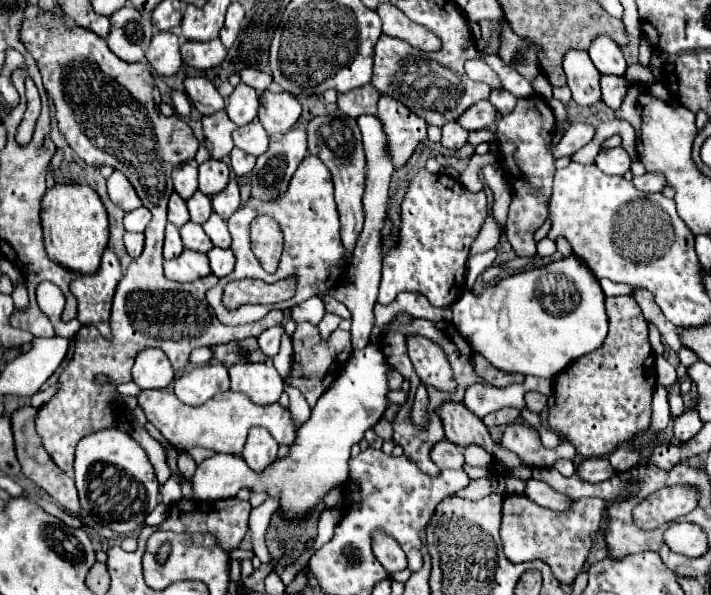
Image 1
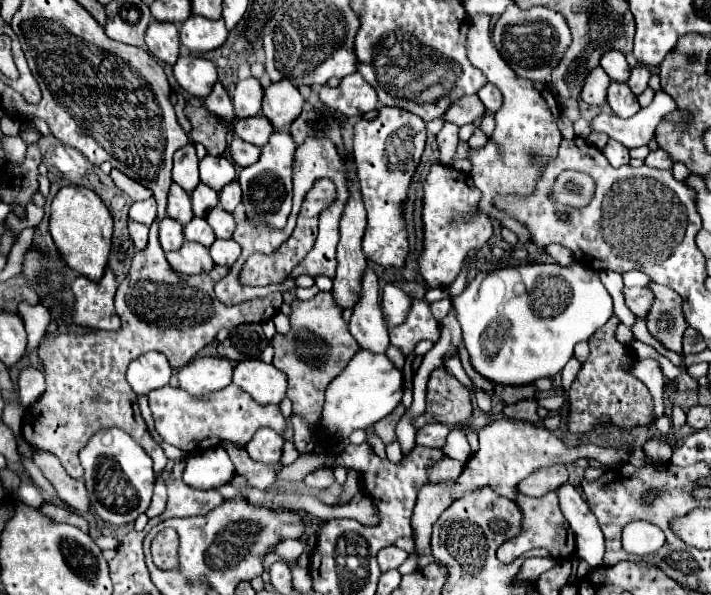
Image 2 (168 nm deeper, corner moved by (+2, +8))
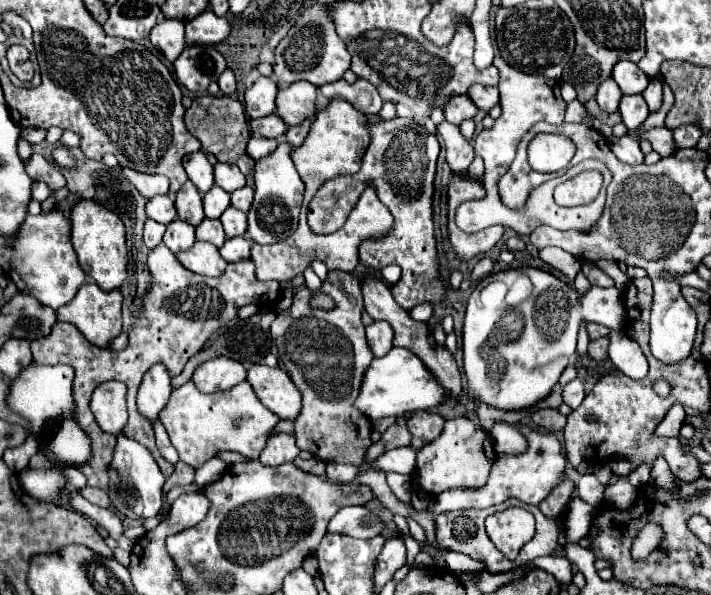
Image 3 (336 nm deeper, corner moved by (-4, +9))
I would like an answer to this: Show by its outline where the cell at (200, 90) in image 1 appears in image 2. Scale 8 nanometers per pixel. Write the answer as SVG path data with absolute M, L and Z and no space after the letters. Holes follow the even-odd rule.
M189 55L177 59L173 65L173 75L187 93L205 99L217 81L217 67L209 59Z

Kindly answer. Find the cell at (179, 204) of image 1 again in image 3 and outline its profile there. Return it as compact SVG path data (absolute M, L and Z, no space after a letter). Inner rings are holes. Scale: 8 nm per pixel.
M189 180L177 192L175 208L177 208L179 218L189 222L191 226L197 226L205 218L203 206L201 206L201 194L199 194L199 190Z

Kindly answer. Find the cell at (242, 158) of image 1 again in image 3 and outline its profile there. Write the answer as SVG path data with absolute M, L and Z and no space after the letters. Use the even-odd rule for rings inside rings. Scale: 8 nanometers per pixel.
M251 136L247 142L247 154L253 160L261 160L265 156L269 156L277 146L277 140L269 140L269 138L259 138L259 136Z

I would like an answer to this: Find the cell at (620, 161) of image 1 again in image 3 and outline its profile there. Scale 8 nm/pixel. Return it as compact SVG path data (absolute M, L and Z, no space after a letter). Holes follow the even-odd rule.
M631 134L621 136L621 138L611 136L609 138L609 148L625 164L643 164L643 158L645 156L643 156L643 152L639 148L639 142Z

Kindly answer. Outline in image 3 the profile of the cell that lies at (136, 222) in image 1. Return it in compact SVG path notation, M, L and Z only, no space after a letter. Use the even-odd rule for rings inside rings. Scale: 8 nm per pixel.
M165 194L153 196L151 200L147 200L145 212L147 212L147 218L151 218L155 222L161 222L161 224L169 224L177 218L177 212L175 212L175 206L173 206L171 198L165 196Z

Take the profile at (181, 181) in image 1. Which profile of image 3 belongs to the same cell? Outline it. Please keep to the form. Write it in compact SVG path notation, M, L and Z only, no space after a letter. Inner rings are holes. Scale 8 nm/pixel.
M203 150L187 154L183 158L183 168L185 168L189 180L199 188L201 194L205 194L213 186L213 166L209 164Z

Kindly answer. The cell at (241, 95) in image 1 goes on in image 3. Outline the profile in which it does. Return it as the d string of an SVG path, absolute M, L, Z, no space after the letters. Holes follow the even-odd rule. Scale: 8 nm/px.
M257 78L251 88L245 90L245 110L249 118L261 118L275 112L277 84L271 78Z

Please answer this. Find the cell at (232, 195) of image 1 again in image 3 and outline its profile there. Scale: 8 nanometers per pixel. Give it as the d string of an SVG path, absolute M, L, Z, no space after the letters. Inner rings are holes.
M243 186L235 192L231 192L231 206L235 206L241 212L249 210L251 200L253 200L253 188L249 188L249 186Z

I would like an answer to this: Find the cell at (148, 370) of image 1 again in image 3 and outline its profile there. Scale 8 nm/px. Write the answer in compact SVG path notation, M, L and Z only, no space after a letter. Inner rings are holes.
M163 362L153 364L141 384L139 384L139 392L137 392L137 408L143 416L147 416L151 422L157 420L159 410L167 404L169 394L171 394L171 376L167 372L167 368L163 366Z

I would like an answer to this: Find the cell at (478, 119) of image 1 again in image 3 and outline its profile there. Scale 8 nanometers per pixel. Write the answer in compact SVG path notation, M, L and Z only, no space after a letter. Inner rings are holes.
M463 94L463 96L451 98L451 100L447 102L447 108L443 108L443 112L445 112L447 122L459 126L461 122L475 118L477 112L479 112L479 108L475 106L475 102L473 102L467 94Z

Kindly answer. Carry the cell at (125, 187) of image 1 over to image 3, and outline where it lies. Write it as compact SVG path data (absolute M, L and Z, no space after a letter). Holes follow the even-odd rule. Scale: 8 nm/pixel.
M123 168L123 174L139 190L139 194L145 198L153 198L157 194L167 194L167 190L169 190L169 180L165 176L141 174L141 172L135 172L131 168Z

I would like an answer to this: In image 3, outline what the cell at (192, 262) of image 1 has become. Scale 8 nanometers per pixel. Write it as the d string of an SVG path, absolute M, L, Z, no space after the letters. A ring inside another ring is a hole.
M195 242L189 250L179 252L177 260L191 272L201 276L221 276L227 262L219 256L217 248L207 242Z

